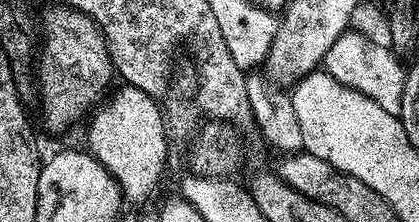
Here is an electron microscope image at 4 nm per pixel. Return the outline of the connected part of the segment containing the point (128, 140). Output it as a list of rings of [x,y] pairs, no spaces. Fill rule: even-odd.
[[[124,84],[104,104],[93,111],[88,128],[89,153],[120,185],[121,197],[128,205],[144,203],[154,192],[170,148],[164,128],[164,117],[157,99],[141,89]]]

